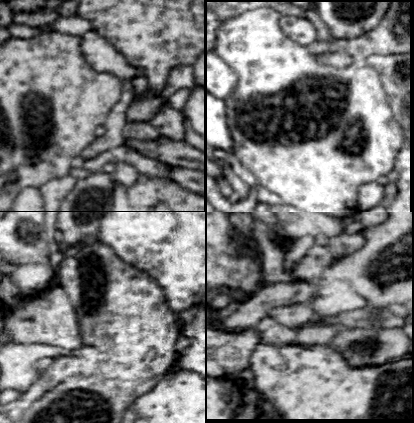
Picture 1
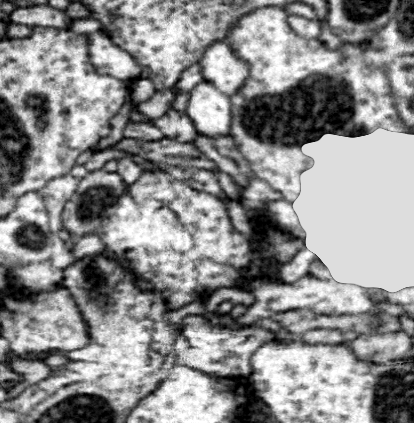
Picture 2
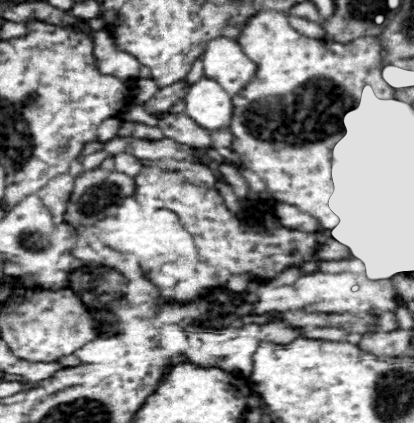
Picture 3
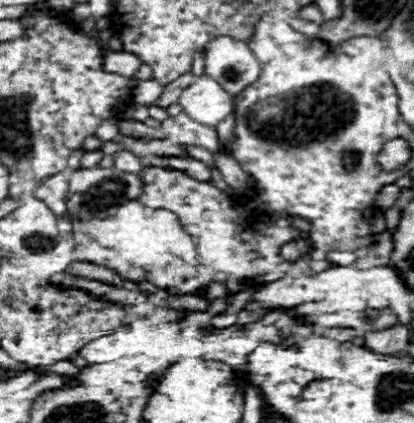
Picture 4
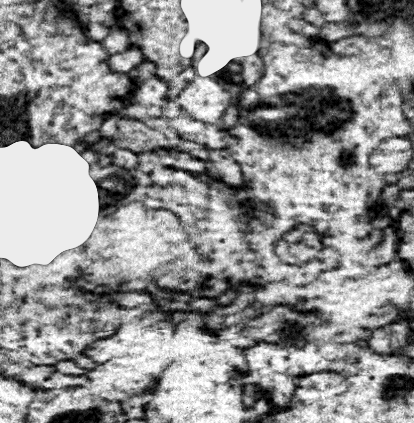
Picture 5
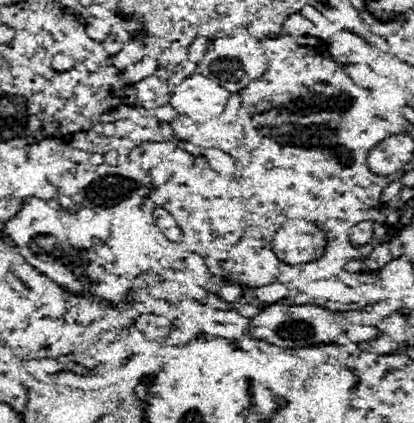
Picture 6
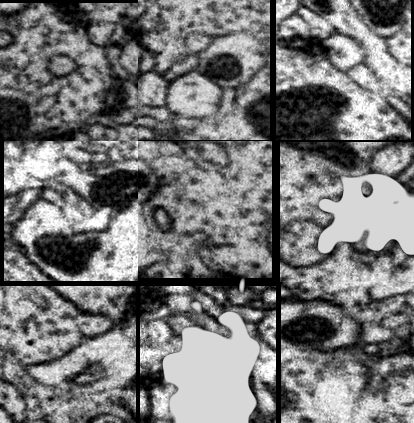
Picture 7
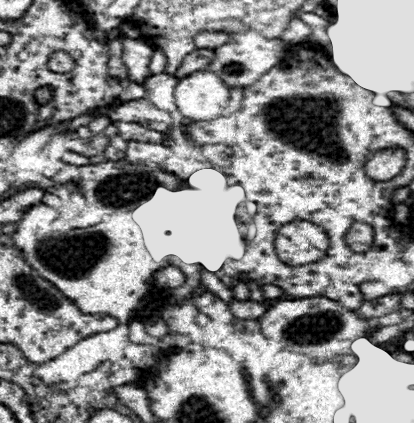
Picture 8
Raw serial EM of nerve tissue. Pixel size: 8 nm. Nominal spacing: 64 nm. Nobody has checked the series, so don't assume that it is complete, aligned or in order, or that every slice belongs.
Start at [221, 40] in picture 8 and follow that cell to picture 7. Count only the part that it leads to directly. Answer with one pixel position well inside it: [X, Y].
[197, 43]

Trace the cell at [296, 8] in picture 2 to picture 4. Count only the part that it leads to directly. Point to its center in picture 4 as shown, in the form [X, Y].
[313, 15]

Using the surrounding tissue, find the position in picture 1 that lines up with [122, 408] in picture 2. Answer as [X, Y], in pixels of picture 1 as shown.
[119, 407]

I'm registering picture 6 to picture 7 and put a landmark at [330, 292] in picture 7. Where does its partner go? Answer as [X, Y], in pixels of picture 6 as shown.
[325, 292]

